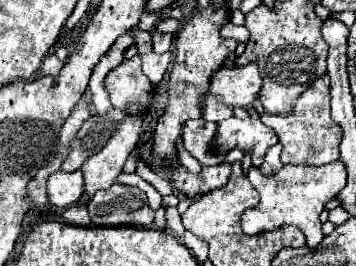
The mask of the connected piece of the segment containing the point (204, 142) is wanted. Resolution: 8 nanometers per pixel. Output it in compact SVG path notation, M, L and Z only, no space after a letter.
M191 119L183 127L183 145L201 165L219 165L225 161L227 153L213 147L217 139L217 125L205 119Z

